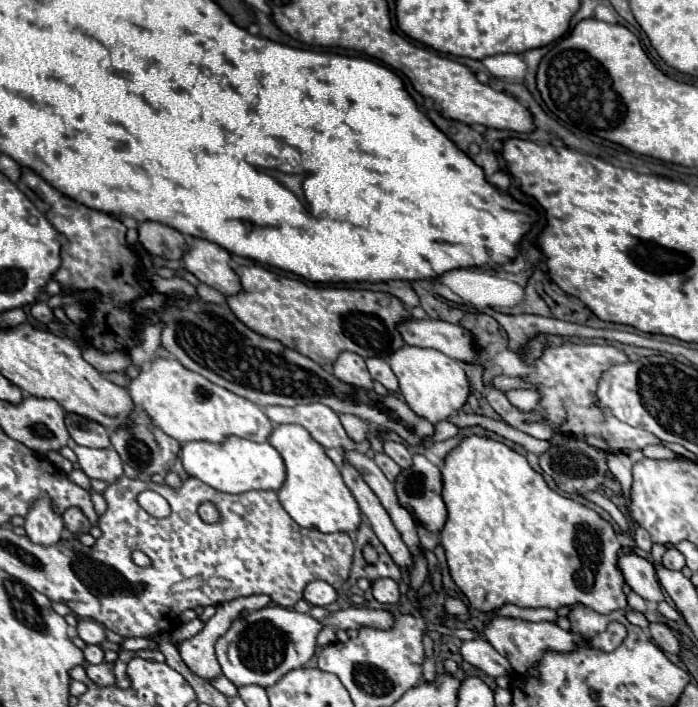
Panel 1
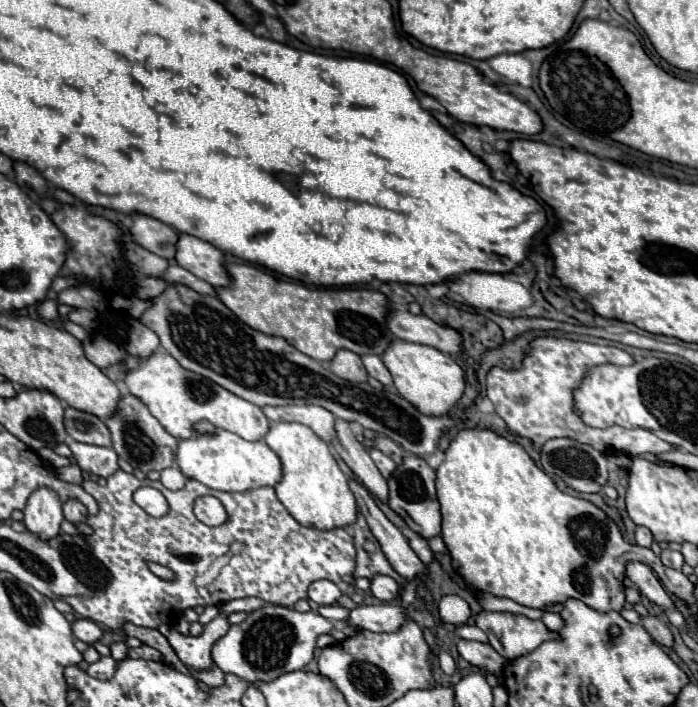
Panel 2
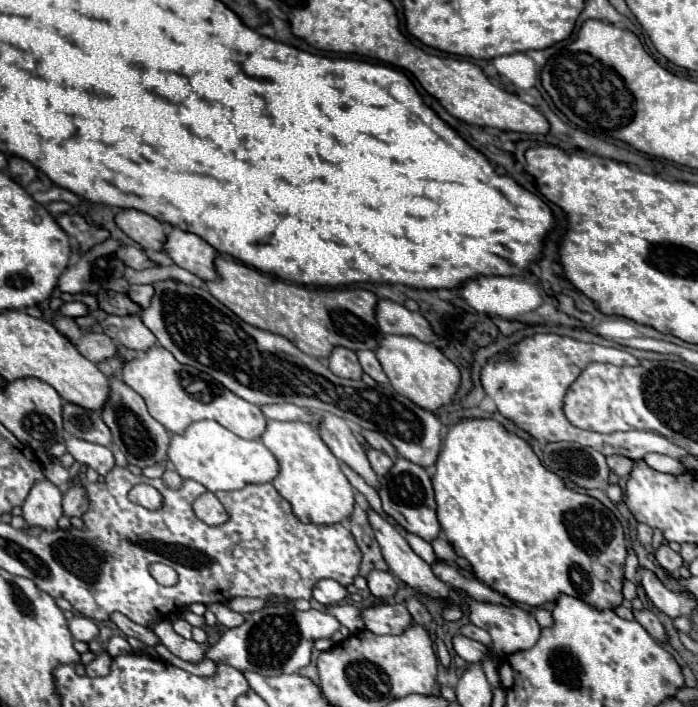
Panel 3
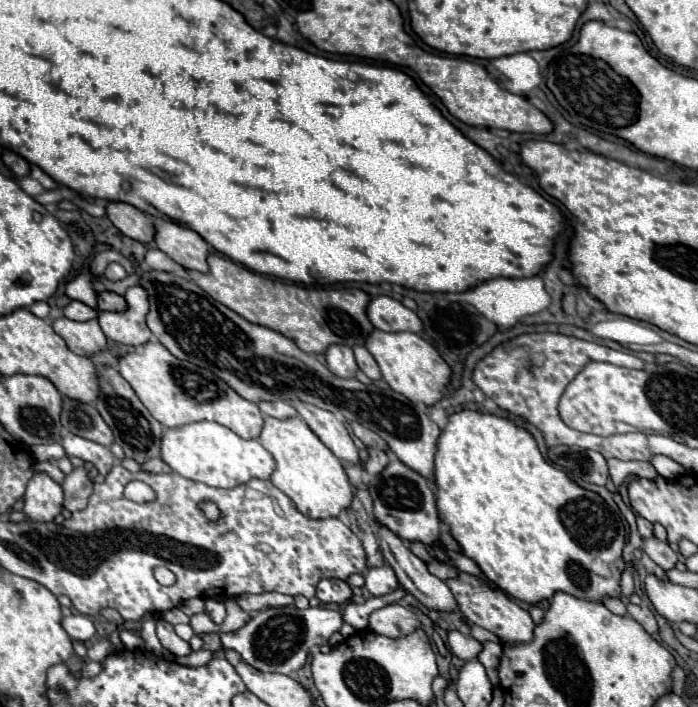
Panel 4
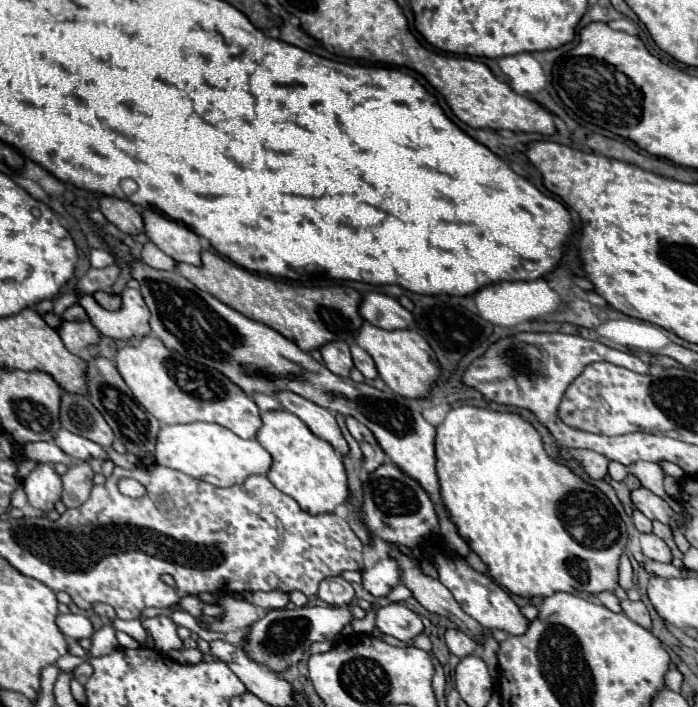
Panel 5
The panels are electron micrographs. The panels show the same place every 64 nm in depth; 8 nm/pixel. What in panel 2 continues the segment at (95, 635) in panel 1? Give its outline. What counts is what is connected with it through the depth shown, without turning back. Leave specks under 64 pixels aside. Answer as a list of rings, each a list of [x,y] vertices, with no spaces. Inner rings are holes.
[[[88,618],[74,620],[72,622],[72,632],[74,632],[74,636],[78,640],[82,640],[86,644],[94,644],[94,642],[98,642],[102,638],[102,628],[96,622],[88,620]]]

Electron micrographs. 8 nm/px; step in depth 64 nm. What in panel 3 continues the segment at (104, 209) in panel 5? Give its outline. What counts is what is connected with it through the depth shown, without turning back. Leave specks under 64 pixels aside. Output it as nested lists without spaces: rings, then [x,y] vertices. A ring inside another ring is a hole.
[[[118,210],[114,216],[114,222],[118,228],[130,236],[134,242],[138,242],[144,250],[162,250],[160,244],[164,244],[164,228],[162,224],[152,218],[150,214],[144,214],[140,210]]]

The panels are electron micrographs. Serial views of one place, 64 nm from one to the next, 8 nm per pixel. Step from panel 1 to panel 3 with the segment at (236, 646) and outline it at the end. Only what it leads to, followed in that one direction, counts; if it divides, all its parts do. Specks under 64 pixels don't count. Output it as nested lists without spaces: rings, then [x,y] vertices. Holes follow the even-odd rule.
[[[268,604],[262,610],[250,614],[242,626],[230,628],[220,640],[206,650],[208,660],[222,660],[236,670],[254,670],[262,676],[294,674],[310,662],[314,642],[320,638],[330,638],[340,628],[340,622],[322,610],[300,612],[292,604]]]

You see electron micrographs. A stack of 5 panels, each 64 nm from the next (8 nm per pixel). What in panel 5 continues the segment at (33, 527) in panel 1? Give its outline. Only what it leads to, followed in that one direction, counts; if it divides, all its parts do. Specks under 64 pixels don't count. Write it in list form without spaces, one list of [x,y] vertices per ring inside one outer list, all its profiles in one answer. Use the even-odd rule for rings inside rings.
[[[38,462],[38,466],[28,474],[22,486],[28,496],[28,502],[42,512],[52,510],[54,502],[58,502],[62,494],[60,476],[50,464],[42,464],[42,462]]]

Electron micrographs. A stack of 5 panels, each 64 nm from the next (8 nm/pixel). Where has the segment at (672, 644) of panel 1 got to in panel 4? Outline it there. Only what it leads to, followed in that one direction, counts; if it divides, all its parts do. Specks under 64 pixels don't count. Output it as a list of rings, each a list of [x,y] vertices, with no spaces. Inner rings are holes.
[[[626,604],[626,610],[628,610],[628,616],[634,618],[648,634],[656,634],[658,632],[658,624],[654,620],[654,614],[650,612],[650,608],[646,606],[636,606],[636,604]]]

